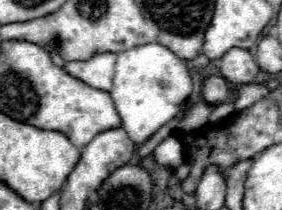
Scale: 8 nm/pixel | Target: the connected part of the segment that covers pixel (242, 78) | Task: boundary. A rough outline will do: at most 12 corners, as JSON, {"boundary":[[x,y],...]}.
{"boundary":[[231,48],[221,76],[233,86],[253,82],[259,66],[249,50]]}

